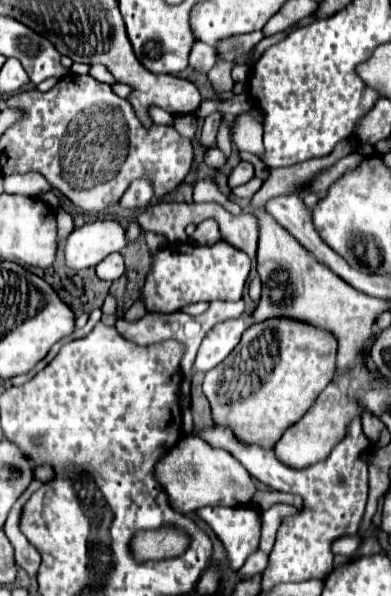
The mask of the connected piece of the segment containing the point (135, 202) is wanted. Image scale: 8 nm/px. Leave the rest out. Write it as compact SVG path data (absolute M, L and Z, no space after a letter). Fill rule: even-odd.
M137 178L137 182L133 182L129 186L129 190L125 192L125 196L121 198L119 206L123 210L141 210L141 206L145 208L153 198L153 186L149 186L147 178Z

